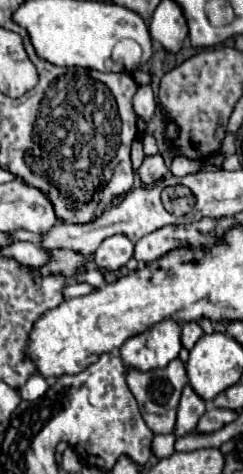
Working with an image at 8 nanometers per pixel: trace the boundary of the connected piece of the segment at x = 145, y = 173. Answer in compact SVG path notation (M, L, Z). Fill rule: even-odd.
M154 155L154 157L146 157L142 167L138 169L138 175L142 179L144 185L154 185L156 181L160 181L164 177L164 173L168 171L162 155Z

